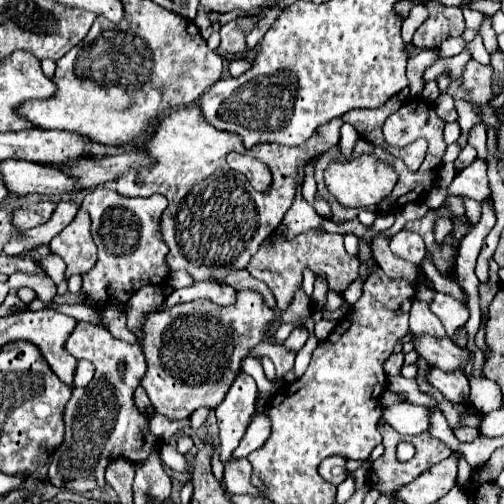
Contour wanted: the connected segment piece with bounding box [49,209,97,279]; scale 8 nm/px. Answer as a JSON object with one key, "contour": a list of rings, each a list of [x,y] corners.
{"contour":[[[79,209],[77,217],[63,229],[63,233],[49,243],[49,249],[51,253],[65,259],[65,279],[75,273],[87,273],[97,259],[97,247],[91,237],[91,219],[87,211]]]}

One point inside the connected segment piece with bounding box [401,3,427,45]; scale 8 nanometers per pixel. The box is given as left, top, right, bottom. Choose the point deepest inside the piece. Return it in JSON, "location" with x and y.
{"location":[418,14]}

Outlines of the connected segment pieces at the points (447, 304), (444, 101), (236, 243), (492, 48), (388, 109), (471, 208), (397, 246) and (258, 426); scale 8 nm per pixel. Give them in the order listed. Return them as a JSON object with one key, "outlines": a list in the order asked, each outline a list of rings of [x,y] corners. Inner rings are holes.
{"outlines":[[[[435,293],[433,303],[429,305],[431,311],[443,321],[443,327],[447,331],[447,337],[453,337],[453,333],[463,327],[469,319],[469,309],[463,301],[457,301],[451,295],[445,293]]],[[[441,93],[439,99],[435,101],[435,109],[437,109],[437,115],[439,115],[445,123],[457,121],[457,107],[455,107],[455,101],[453,101],[451,95]]],[[[197,105],[179,107],[159,123],[157,131],[143,145],[143,151],[151,155],[155,163],[121,175],[117,179],[117,193],[127,197],[149,197],[153,193],[161,193],[167,197],[169,205],[161,217],[161,235],[169,245],[169,271],[187,269],[195,281],[225,277],[235,269],[245,269],[263,239],[277,229],[293,203],[297,183],[303,183],[305,163],[339,143],[341,125],[341,119],[331,119],[319,127],[311,139],[297,147],[259,143],[245,149],[239,135],[211,127]],[[229,151],[251,155],[269,165],[273,185],[265,195],[253,191],[243,175],[237,175],[227,167],[225,157]]],[[[485,17],[483,25],[481,25],[479,29],[479,34],[481,34],[487,53],[489,53],[489,55],[491,55],[491,53],[495,53],[498,48],[497,34],[491,31],[491,19],[489,19],[489,17]]],[[[391,97],[383,107],[377,107],[377,109],[355,109],[355,111],[349,111],[347,115],[343,115],[343,121],[345,123],[351,123],[359,137],[367,139],[369,143],[373,145],[379,145],[379,147],[385,147],[387,149],[387,143],[383,139],[383,133],[381,133],[381,127],[385,123],[385,119],[401,107],[401,101],[399,97]]],[[[463,197],[463,207],[465,207],[465,211],[467,211],[467,219],[469,219],[471,227],[477,225],[477,221],[479,221],[479,217],[481,217],[481,203],[477,203],[475,199]]],[[[405,229],[391,237],[389,247],[391,247],[393,255],[399,255],[401,259],[407,259],[409,263],[415,263],[415,265],[421,265],[421,261],[425,257],[423,239],[417,233],[411,233]]],[[[259,411],[243,437],[243,443],[235,449],[235,457],[247,457],[251,451],[259,449],[269,435],[271,435],[271,421],[267,419],[265,411]]]]}

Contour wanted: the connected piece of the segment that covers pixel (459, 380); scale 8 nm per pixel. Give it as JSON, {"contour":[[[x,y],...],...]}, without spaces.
{"contour":[[[431,367],[427,373],[427,381],[443,393],[451,403],[467,403],[469,399],[469,381],[463,371],[439,371],[439,367]]]}

